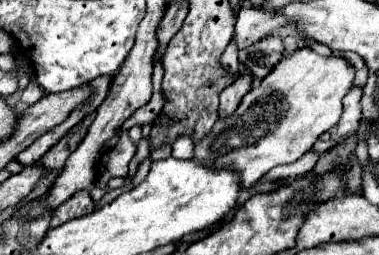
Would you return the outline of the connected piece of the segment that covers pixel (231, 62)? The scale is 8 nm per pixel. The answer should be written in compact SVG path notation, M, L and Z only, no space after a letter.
M232 39L229 46L227 46L226 50L222 54L222 58L220 58L222 66L224 66L224 70L226 70L228 74L235 74L238 72L238 52L239 49L237 43L234 39Z

